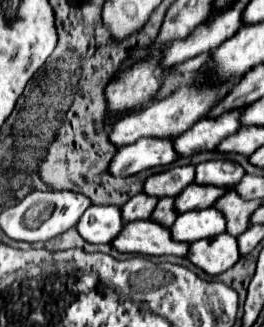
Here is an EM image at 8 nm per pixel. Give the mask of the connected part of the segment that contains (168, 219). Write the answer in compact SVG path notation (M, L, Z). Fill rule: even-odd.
M160 198L158 200L158 206L156 206L156 212L152 214L152 220L158 220L162 224L172 226L174 220L178 218L178 212L174 208L174 202L176 202L176 198Z

